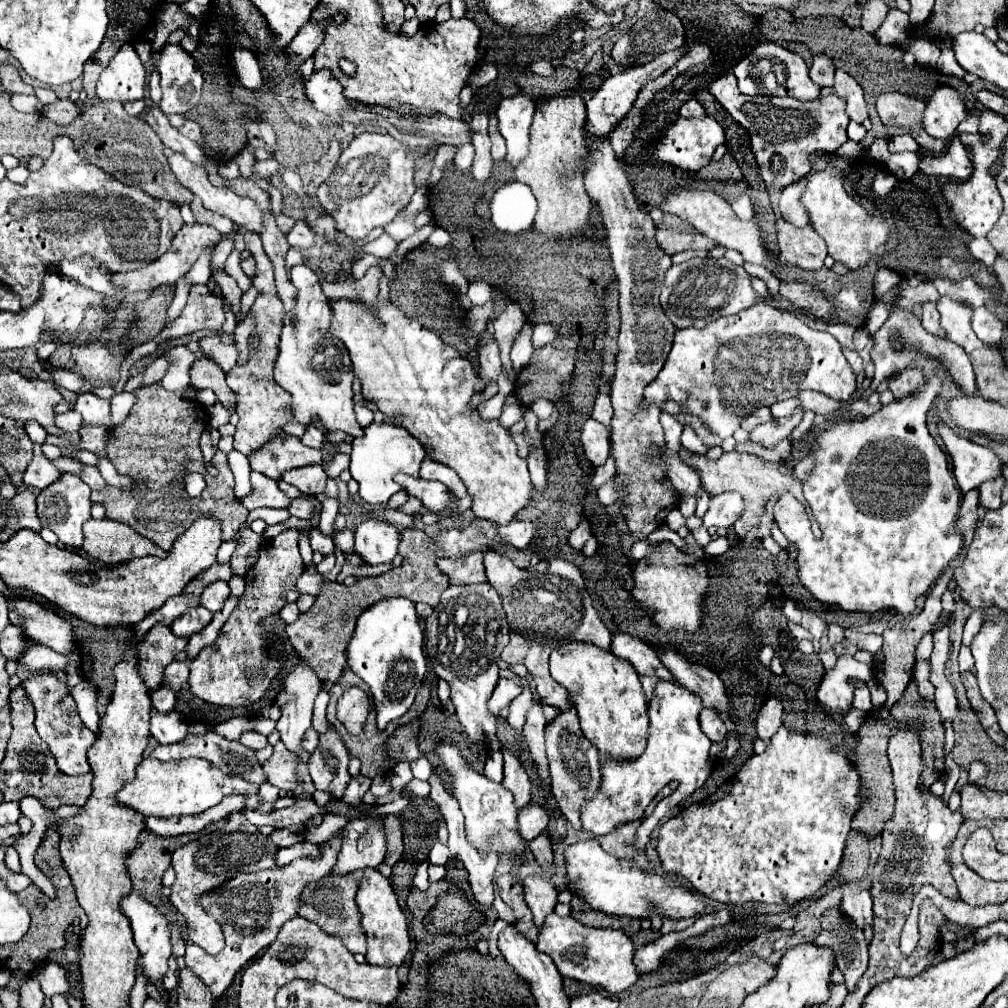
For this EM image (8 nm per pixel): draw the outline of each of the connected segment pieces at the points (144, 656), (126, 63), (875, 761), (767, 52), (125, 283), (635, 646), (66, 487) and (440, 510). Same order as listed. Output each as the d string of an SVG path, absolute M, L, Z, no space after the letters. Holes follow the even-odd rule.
M156 626L138 644L138 674L148 690L156 690L162 682L164 668L184 652L188 640L172 634L168 626Z
M124 44L98 80L96 94L100 100L132 102L142 100L146 88L146 72L132 44Z
M864 718L864 724L858 730L858 746L856 746L856 768L860 770L862 784L864 784L864 794L870 796L868 804L860 808L856 818L852 818L852 828L862 832L868 838L876 838L884 830L884 822L892 816L894 812L894 784L890 780L890 768L888 768L888 756L886 756L886 744L888 738L894 734L894 728L886 724L884 718Z
M766 42L766 44L758 44L748 56L744 62L738 64L738 72L734 72L736 80L738 80L738 90L742 94L748 94L748 96L756 96L756 94L776 94L776 96L792 96L796 100L814 100L818 98L820 94L820 88L808 78L808 66L806 62L782 48L780 44L774 44L774 42ZM768 74L774 74L768 76Z
M186 224L180 234L174 238L170 250L166 254L162 254L156 262L140 268L140 270L134 270L134 272L116 272L112 276L112 282L122 288L122 296L124 298L128 292L142 292L142 290L154 290L162 284L174 284L178 278L182 278L190 268L192 264L198 260L198 256L206 250L206 248L214 248L218 242L222 240L222 234L212 228L212 226L206 226L206 224Z
M616 632L612 642L612 654L616 654L622 660L628 660L638 676L656 676L660 680L674 680L670 670L660 662L658 654L646 644L636 638L628 638L628 634Z
M64 474L60 482L54 482L52 486L44 488L42 494L38 496L38 518L44 528L50 528L60 542L80 550L82 548L82 524L90 518L90 486L84 484L78 476Z
M396 474L394 480L404 488L404 492L408 496L418 498L424 504L424 508L428 508L430 512L436 512L442 518L456 518L456 514L452 510L448 510L448 504L452 506L452 496L442 482L410 478L410 476L406 478L404 474Z

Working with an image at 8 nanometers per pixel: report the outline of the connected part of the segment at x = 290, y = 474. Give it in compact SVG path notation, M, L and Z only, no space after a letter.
M304 466L284 472L282 480L296 486L304 496L318 496L324 492L326 472L322 466Z

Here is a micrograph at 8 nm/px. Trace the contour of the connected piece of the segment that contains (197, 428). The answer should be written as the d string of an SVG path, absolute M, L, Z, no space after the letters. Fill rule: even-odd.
M142 386L132 394L136 402L128 418L110 430L108 458L118 472L134 478L136 486L132 490L104 486L100 492L92 492L92 502L106 506L106 518L128 524L166 552L172 550L174 540L200 516L218 518L222 524L222 540L230 540L246 522L248 510L234 498L234 478L228 464L218 464L218 476L210 476L206 470L198 444L200 434L206 430L204 408L164 388L152 392L148 386ZM188 472L200 472L206 480L206 488L198 498L190 498L184 492L184 476Z

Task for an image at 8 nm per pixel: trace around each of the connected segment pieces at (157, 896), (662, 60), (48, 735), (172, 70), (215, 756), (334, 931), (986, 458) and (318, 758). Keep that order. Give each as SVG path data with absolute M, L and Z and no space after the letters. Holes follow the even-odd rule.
M146 830L140 834L138 838L138 846L136 850L128 856L128 872L130 872L130 878L132 878L132 884L136 890L140 890L150 902L156 902L157 908L168 918L170 922L170 931L171 931L171 943L172 943L172 953L174 958L178 956L184 956L184 940L181 938L180 933L178 932L177 925L175 924L176 915L164 902L162 902L162 876L164 872L170 868L170 858L172 858L172 852L178 848L178 846L184 846L192 840L198 840L200 834L184 834L180 838L156 838L154 834L148 834Z
M678 48L674 52L666 52L666 54L660 54L658 58L654 58L652 62L648 64L638 64L638 66L632 66L616 76L610 76L602 86L600 90L594 92L594 96L590 100L586 100L586 130L598 138L606 138L608 132L612 130L612 126L616 126L626 114L628 110L632 108L640 88L648 82L648 80L654 80L658 78L660 74L664 74L670 66L674 66L680 58L684 56L684 50Z
M48 670L22 680L20 686L26 690L28 698L34 702L36 730L38 730L40 738L50 746L50 752L54 754L54 758L58 762L58 768L64 774L72 774L72 776L88 774L90 772L88 760L72 760L72 748L70 748L70 744L66 744L66 716L76 716L76 704L74 704L74 698L70 696L70 692L68 692L68 686L64 682L60 682L54 676L54 672L48 672Z
M166 44L158 60L162 100L160 110L164 114L186 114L190 112L202 92L202 72L194 58L182 50L182 46Z
M208 732L208 734L202 736L202 738L186 736L186 740L184 740L184 742L178 742L176 746L156 746L156 750L152 750L150 756L152 756L152 758L158 758L158 760L182 760L182 758L190 758L190 756L194 756L194 758L204 758L204 760L212 762L216 768L220 768L220 770L224 770L224 772L230 772L230 774L238 774L238 776L242 776L242 778L248 780L248 782L256 782L256 784L266 782L266 774L264 774L264 770L262 770L258 758L256 758L256 754L254 754L254 750L244 748L244 746L242 746L240 742L236 742L236 740L234 740L234 742L232 742L232 740L224 740L224 738L220 738L218 734L214 734L214 732Z
M360 870L356 874L346 874L346 876L324 876L320 882L316 882L316 888L314 886L306 888L306 892L302 896L302 906L298 910L298 914L302 918L318 924L326 934L340 938L352 954L356 954L356 952L366 954L366 936L364 936L362 924L360 924L362 916L354 902L362 876L364 876L364 872L360 872ZM314 890L316 890L316 900L314 900Z
M938 424L944 446L952 458L952 470L956 482L964 494L976 490L982 482L996 480L1000 476L1002 460L990 448L978 446L968 438L960 438L952 432L946 432L946 428L948 426Z
M334 726L320 736L316 752L310 758L310 776L316 790L328 792L332 800L342 800L350 782L348 750Z

